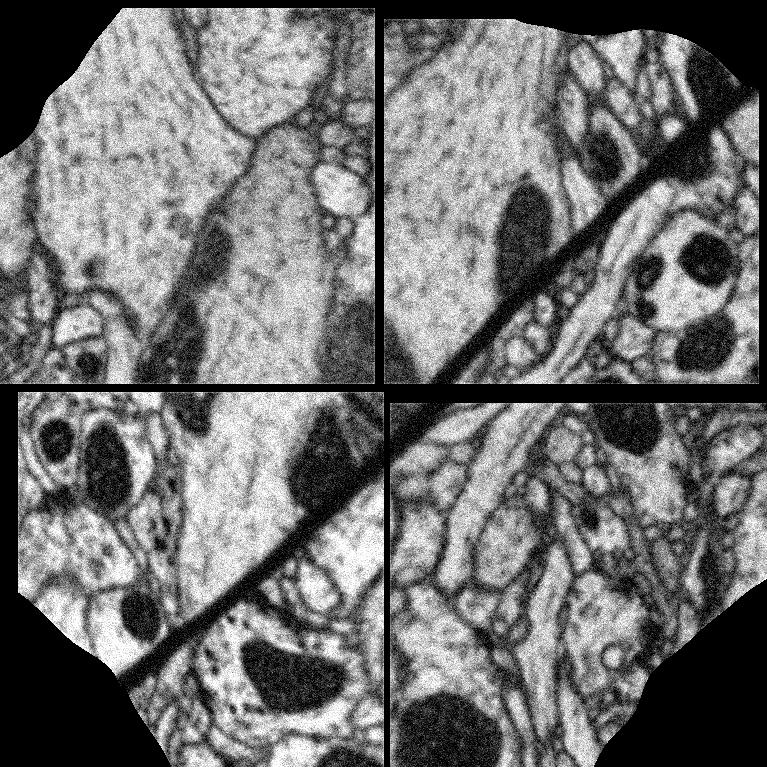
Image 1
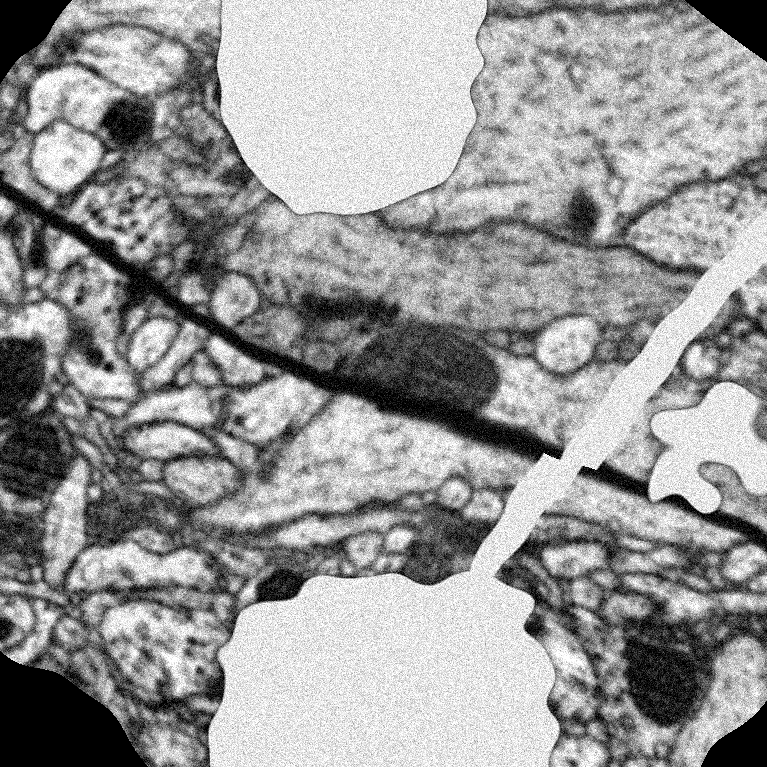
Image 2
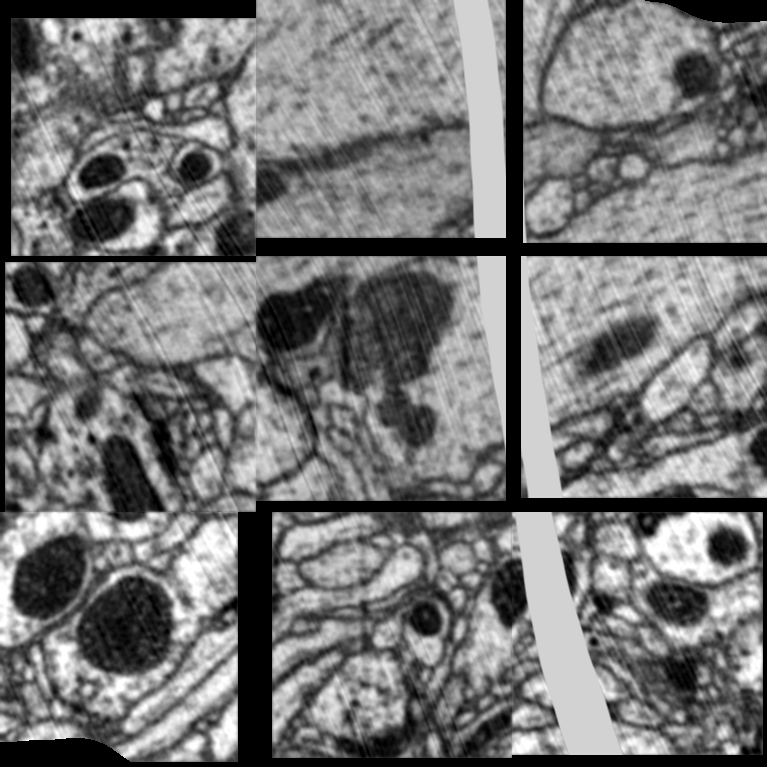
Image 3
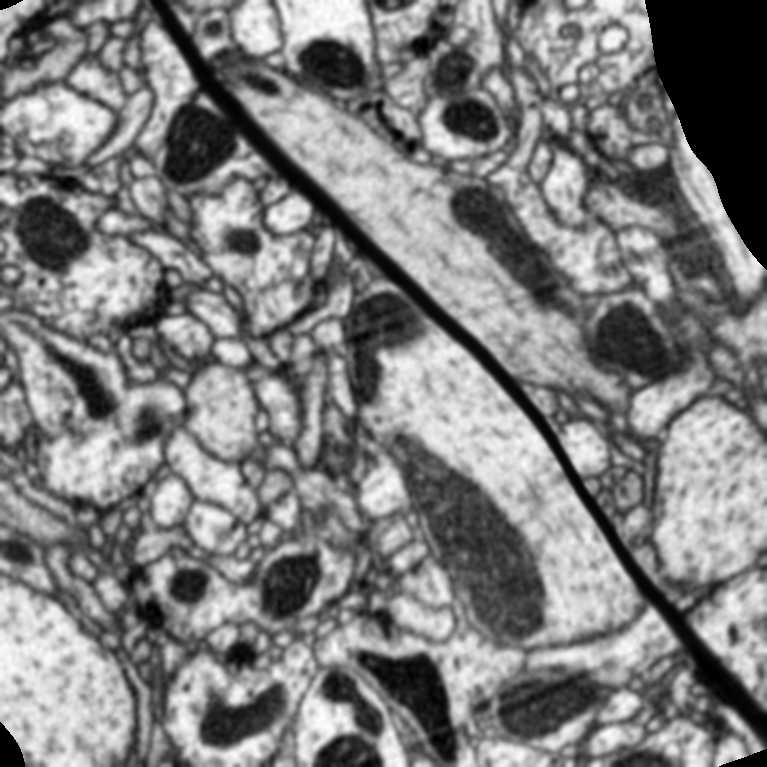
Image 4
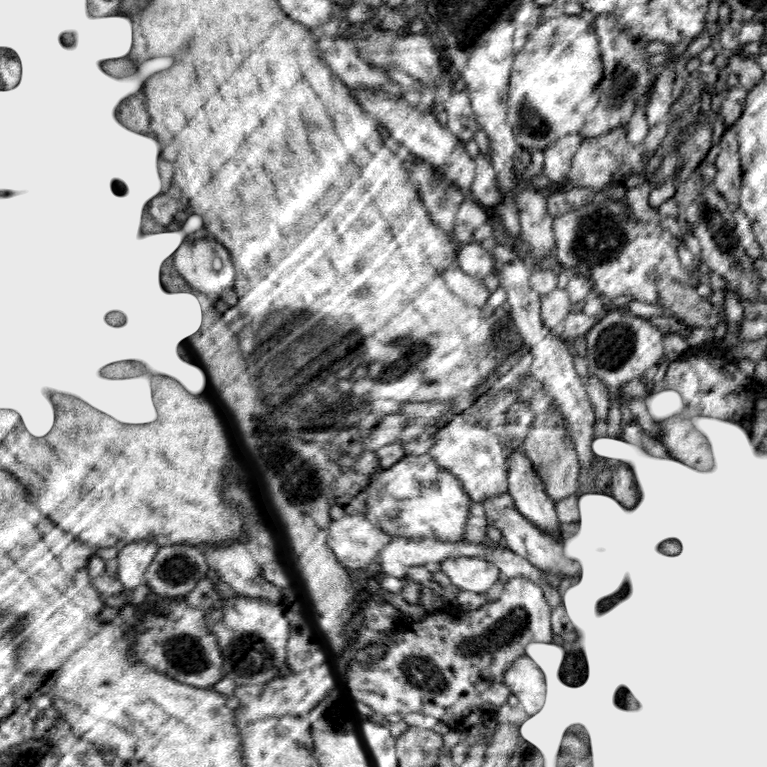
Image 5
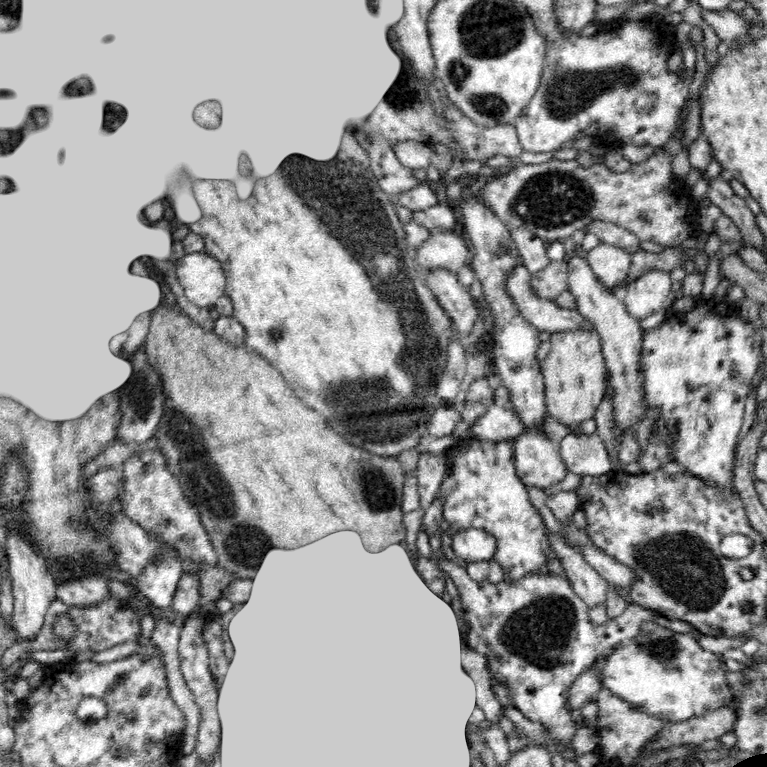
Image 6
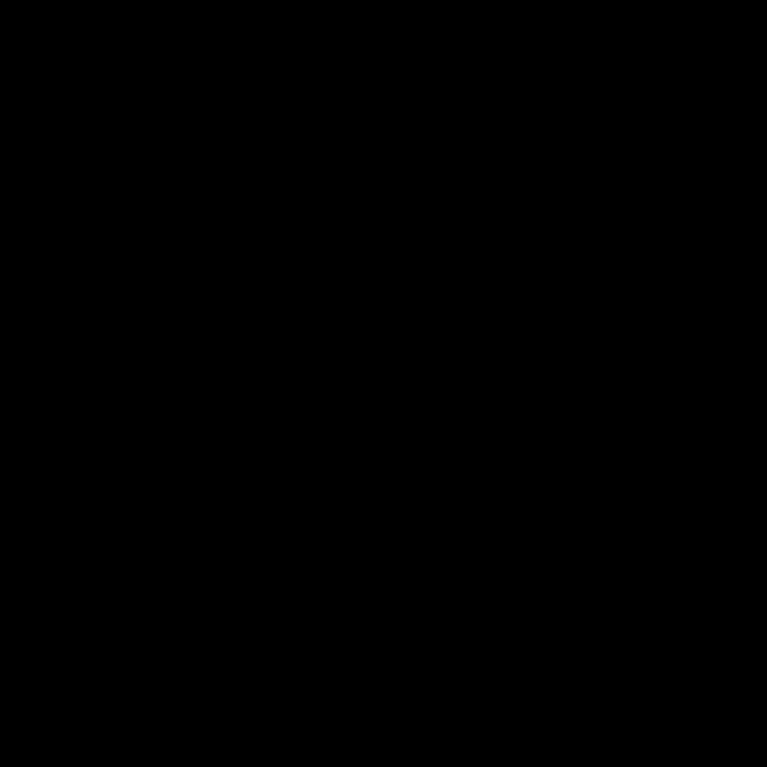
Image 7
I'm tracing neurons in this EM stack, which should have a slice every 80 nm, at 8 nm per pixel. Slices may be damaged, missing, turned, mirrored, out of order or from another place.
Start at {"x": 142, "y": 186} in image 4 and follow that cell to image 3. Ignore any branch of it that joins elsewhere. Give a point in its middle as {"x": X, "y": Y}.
{"x": 232, "y": 509}

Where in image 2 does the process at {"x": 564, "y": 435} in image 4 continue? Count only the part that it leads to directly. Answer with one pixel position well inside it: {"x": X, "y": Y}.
{"x": 567, "y": 345}

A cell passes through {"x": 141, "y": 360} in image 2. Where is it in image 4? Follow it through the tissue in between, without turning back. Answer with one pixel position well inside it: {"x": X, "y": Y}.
{"x": 294, "y": 212}

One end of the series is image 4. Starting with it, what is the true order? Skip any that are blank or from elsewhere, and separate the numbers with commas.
4, 6, 1, 3, 5, 2

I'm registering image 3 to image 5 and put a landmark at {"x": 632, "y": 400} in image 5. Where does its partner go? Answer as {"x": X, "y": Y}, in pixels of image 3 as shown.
{"x": 384, "y": 639}

